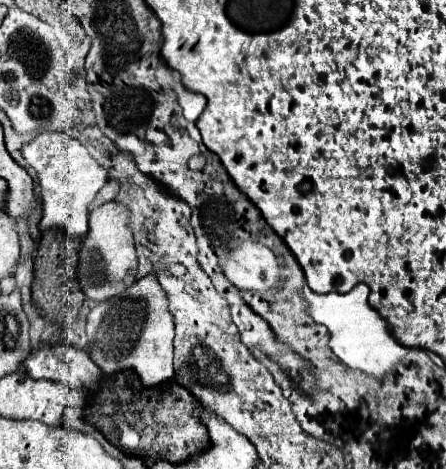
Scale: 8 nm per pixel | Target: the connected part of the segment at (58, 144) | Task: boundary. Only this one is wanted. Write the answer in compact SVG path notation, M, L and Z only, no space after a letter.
M40 133L22 149L24 159L36 171L40 181L40 209L42 217L38 223L40 233L52 227L64 227L74 237L86 237L88 233L88 205L96 193L108 181L106 169L102 169L86 151L82 143L72 139L68 133Z

